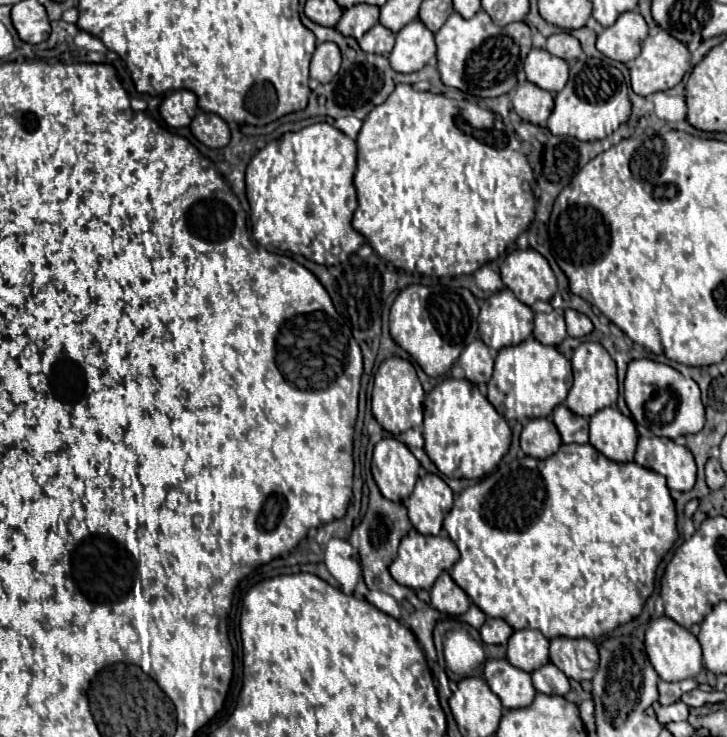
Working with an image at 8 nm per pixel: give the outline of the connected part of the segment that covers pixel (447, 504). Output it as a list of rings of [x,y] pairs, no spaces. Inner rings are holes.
[[[438,475],[418,479],[408,497],[408,517],[414,529],[422,535],[438,535],[444,515],[452,509],[452,489]]]

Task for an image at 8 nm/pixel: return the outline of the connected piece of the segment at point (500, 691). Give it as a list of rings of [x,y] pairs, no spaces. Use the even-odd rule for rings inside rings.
[[[490,659],[484,667],[484,679],[490,689],[500,697],[506,709],[522,709],[532,705],[536,689],[532,679],[522,669],[516,669],[504,659]]]

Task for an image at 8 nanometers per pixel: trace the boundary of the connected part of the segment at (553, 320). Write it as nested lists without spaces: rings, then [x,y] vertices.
[[[562,311],[538,313],[534,321],[534,337],[542,345],[560,345],[566,339],[566,325]]]

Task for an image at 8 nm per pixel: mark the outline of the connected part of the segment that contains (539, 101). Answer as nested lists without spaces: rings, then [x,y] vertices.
[[[526,81],[516,87],[512,97],[512,107],[520,115],[520,119],[534,125],[544,125],[554,107],[554,101],[548,91],[542,91],[530,81]]]

